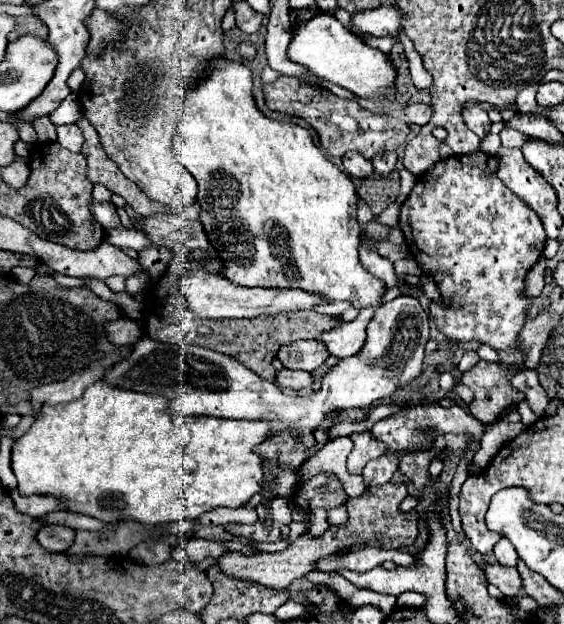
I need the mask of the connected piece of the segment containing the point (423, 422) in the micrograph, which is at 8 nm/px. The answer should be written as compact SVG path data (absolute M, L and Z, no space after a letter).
M429 404L429 406L409 406L393 416L387 416L383 420L379 420L371 432L387 444L389 452L397 452L397 450L425 450L431 448L431 440L423 438L425 428L433 428L435 436L437 434L447 434L447 432L455 432L455 430L463 430L465 434L477 434L477 438L483 438L487 426L483 422L479 422L473 414L469 414L467 410L463 410L461 406L451 406L451 408L441 408L439 404Z

